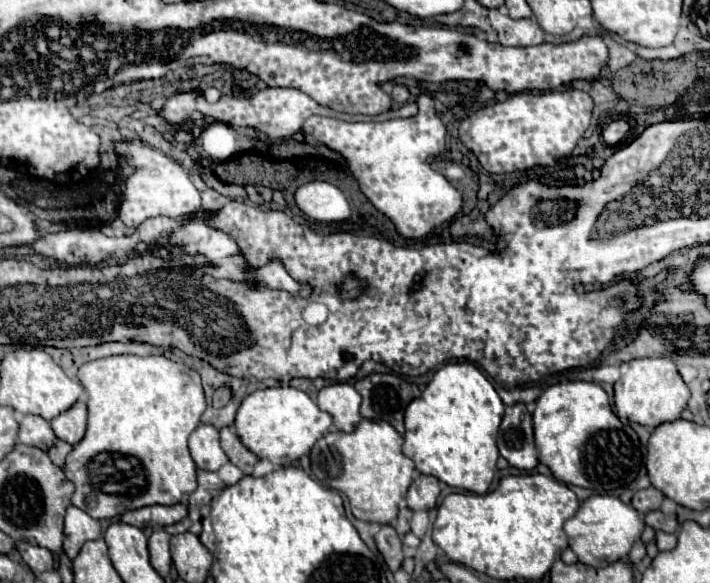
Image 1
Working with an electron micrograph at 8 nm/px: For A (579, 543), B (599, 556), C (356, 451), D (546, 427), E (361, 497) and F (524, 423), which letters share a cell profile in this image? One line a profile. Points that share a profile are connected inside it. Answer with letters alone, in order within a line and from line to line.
A B
C E
D
F

